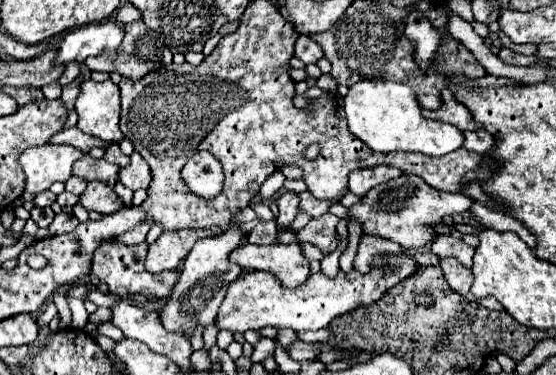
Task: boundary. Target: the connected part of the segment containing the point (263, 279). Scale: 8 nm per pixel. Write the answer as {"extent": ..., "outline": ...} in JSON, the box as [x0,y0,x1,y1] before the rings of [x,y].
{"extent":[217,248,419,332],"outline":[[[403,248],[403,254],[377,254],[371,262],[371,270],[361,274],[357,270],[343,272],[339,270],[337,276],[329,278],[323,272],[311,274],[303,286],[285,288],[277,276],[269,272],[255,272],[243,274],[229,286],[227,296],[219,308],[217,326],[219,330],[231,332],[247,332],[259,330],[263,326],[273,328],[293,328],[293,330],[319,330],[325,328],[333,318],[349,314],[361,306],[371,306],[379,302],[397,282],[413,276],[419,270],[419,262],[415,260],[413,250]]]}

